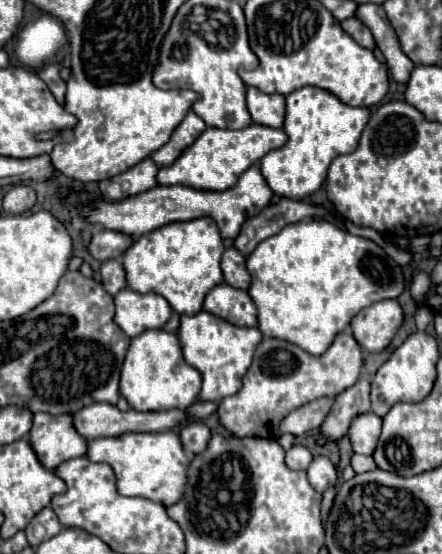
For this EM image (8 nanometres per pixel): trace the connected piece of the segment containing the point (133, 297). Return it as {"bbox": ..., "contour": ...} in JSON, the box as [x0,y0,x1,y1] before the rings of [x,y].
{"bbox":[115,289,171,337],"contour":[[[121,289],[115,295],[115,323],[129,337],[137,337],[147,329],[161,329],[169,317],[171,305],[157,293]]]}

